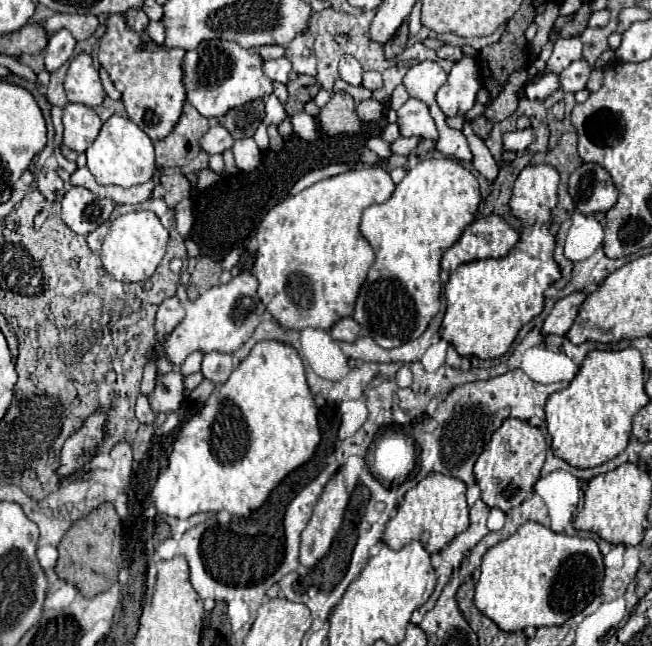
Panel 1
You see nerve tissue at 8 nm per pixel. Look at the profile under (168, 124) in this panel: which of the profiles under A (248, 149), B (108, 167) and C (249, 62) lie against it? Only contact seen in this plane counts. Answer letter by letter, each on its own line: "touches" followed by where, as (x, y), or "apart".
A: apart
B: touches (140, 128)
C: touches (182, 77)

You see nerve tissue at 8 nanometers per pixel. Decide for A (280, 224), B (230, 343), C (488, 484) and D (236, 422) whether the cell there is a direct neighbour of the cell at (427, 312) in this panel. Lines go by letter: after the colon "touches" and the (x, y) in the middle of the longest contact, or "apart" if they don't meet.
A: touches (369, 244)
B: apart
C: apart
D: apart

